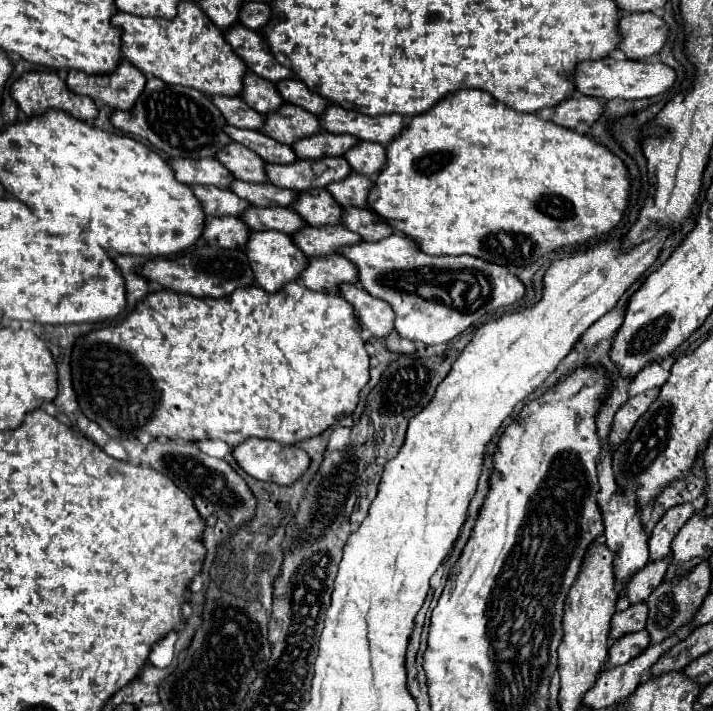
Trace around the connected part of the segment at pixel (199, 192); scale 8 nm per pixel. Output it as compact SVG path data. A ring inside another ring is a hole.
M212 185L192 187L192 189L194 189L194 195L200 199L206 215L240 217L250 207L250 203L246 199L240 199L230 189L220 189L220 187L212 187Z

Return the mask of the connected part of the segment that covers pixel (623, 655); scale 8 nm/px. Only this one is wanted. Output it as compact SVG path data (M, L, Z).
M636 631L636 633L628 633L622 635L620 639L616 639L610 647L610 657L608 657L608 667L616 667L616 665L624 665L630 659L638 657L646 647L650 645L650 635L648 631Z

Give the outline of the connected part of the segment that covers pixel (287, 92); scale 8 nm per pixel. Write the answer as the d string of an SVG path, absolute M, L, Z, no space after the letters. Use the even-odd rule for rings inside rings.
M284 79L282 83L276 85L280 95L292 103L292 105L300 105L306 111L314 111L314 115L322 115L326 111L326 107L330 105L328 99L324 99L322 95L316 95L312 91L308 91L306 83L300 79Z

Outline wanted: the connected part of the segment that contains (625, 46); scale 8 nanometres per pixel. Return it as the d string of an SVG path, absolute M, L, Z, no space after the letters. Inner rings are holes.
M624 13L620 17L622 51L630 59L658 55L668 41L668 25L654 13Z

